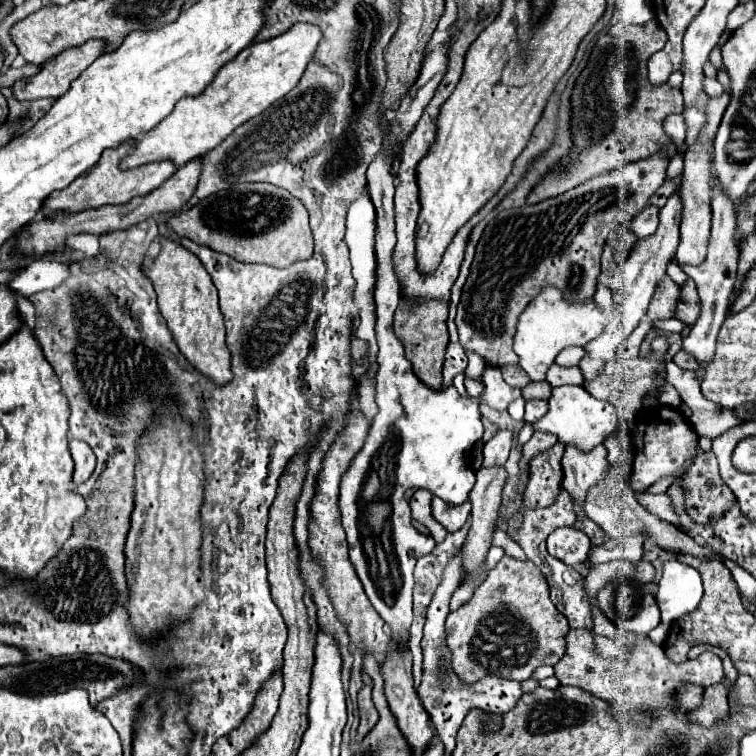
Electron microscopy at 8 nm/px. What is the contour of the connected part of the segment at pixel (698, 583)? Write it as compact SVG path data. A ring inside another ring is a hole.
M676 558L667 561L663 568L665 574L655 596L661 608L661 622L671 624L673 620L697 608L703 595L703 585L699 572Z

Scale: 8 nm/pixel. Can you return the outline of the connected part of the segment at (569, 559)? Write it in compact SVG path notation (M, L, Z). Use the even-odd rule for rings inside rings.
M573 526L557 528L547 538L547 552L553 558L565 562L567 566L583 564L587 560L589 548L591 548L591 542L587 534L583 534L581 530L575 530Z

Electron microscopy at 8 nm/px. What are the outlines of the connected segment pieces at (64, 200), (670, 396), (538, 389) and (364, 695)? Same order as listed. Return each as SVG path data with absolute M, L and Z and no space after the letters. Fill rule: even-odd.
M121 144L121 148L113 148L101 154L101 160L85 174L75 178L65 190L53 192L43 202L45 218L53 218L57 212L83 212L89 208L101 208L107 204L127 204L135 196L145 196L153 192L165 178L173 176L177 168L173 164L145 164L145 168L133 168L131 172L121 172L119 162L125 152L129 152L131 144Z
M667 384L667 386L657 394L657 400L659 400L659 404L665 406L665 408L677 408L677 406L681 404L681 396L679 396L677 388L671 386L671 384Z
M531 382L523 388L523 398L531 400L531 398L543 398L549 400L551 396L551 384L549 382Z
M363 686L359 690L359 728L357 728L357 738L363 740L365 734L375 726L375 722L379 720L377 710L373 706L371 700L371 686Z

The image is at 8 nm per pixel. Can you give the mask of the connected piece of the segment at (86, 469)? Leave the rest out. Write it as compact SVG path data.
M73 440L69 444L69 452L71 452L71 458L73 458L73 484L83 484L95 468L93 450L85 442Z

